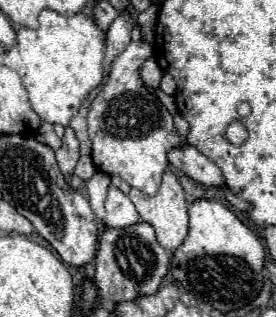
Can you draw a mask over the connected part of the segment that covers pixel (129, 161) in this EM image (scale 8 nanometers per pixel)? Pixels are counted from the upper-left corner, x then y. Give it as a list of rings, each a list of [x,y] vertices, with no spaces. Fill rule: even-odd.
[[[132,41],[124,53],[112,61],[108,79],[88,111],[88,135],[92,141],[92,161],[100,173],[120,175],[130,187],[136,187],[146,195],[156,195],[168,167],[168,151],[182,147],[182,139],[168,109],[140,79],[140,67],[144,59],[150,57],[150,43]]]

